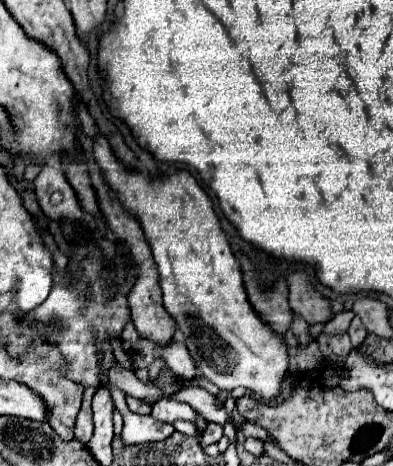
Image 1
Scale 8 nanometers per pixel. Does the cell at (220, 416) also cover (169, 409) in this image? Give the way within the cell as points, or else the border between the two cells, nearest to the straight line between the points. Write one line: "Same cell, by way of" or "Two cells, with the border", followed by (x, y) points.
Two cells, with the border (167, 397), (189, 404), (198, 412), (200, 418)

